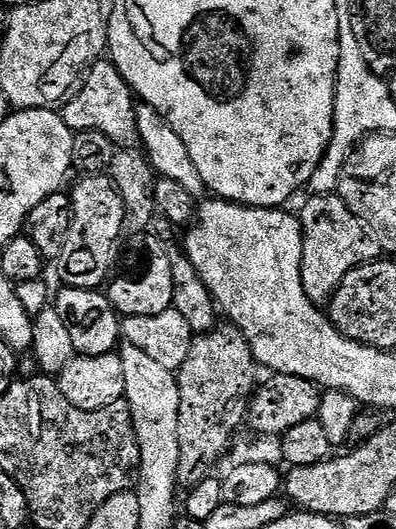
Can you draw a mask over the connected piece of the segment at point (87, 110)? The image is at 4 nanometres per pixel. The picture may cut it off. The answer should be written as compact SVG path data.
M106 57L99 59L85 72L84 82L77 91L60 111L62 120L70 126L71 131L104 133L104 137L108 137L116 145L130 145L133 139L135 142L139 138L138 111L134 107L136 96L113 61Z

